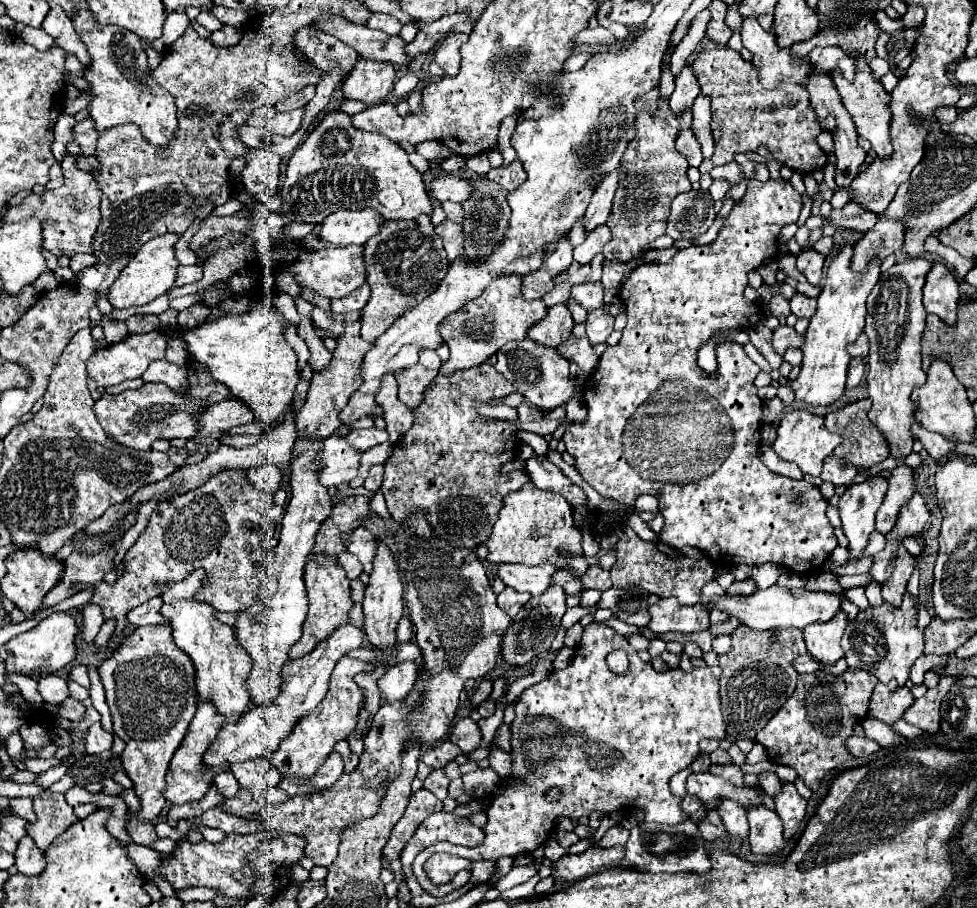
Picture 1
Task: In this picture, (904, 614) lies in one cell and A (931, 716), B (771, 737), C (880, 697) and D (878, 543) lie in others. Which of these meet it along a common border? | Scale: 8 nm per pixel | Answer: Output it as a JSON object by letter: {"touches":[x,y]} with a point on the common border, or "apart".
{"A":"apart","B":{"touches":[866,670]},"C":{"touches":[890,681]},"D":"apart"}

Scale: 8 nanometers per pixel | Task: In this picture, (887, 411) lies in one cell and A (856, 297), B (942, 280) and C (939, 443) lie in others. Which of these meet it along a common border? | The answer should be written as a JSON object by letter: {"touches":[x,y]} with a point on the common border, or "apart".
{"A":{"touches":[866,301]},"B":{"touches":[922,289]},"C":{"touches":[910,431]}}

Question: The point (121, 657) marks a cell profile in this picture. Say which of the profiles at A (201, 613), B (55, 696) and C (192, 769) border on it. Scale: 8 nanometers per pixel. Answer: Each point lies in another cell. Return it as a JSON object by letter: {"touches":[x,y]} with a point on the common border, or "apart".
{"A":{"touches":[189,657]},"B":"apart","C":{"touches":[174,753]}}

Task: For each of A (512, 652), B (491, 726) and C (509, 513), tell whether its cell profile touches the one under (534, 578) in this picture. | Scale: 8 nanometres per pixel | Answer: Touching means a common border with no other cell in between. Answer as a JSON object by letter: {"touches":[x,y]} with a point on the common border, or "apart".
{"A":{"touches":[543,592]},"B":"apart","C":{"touches":[530,566]}}

